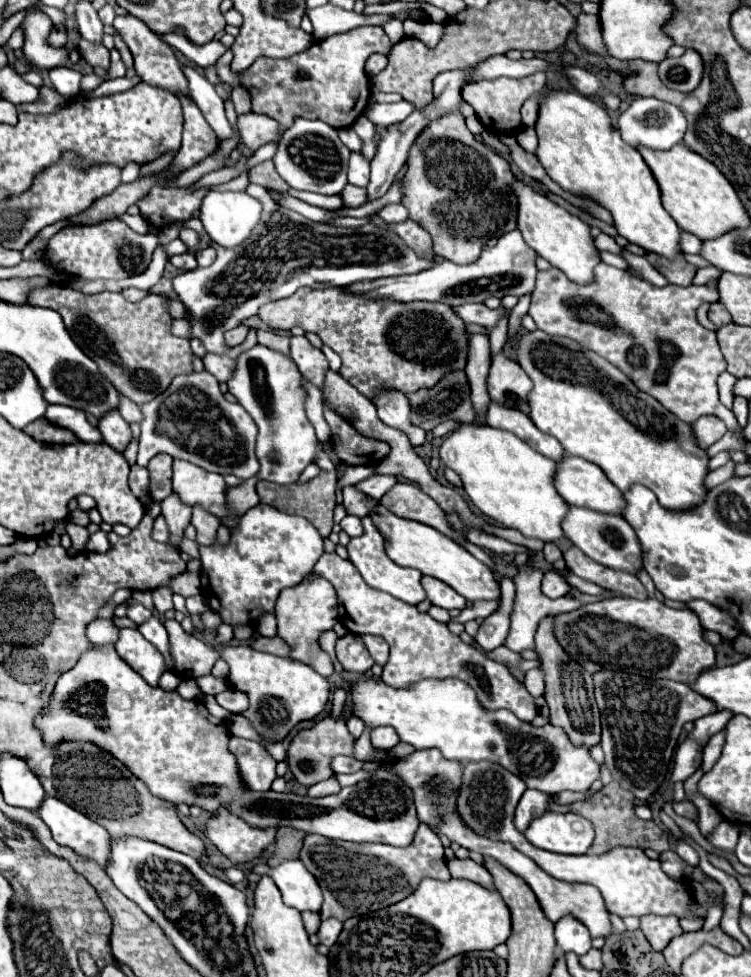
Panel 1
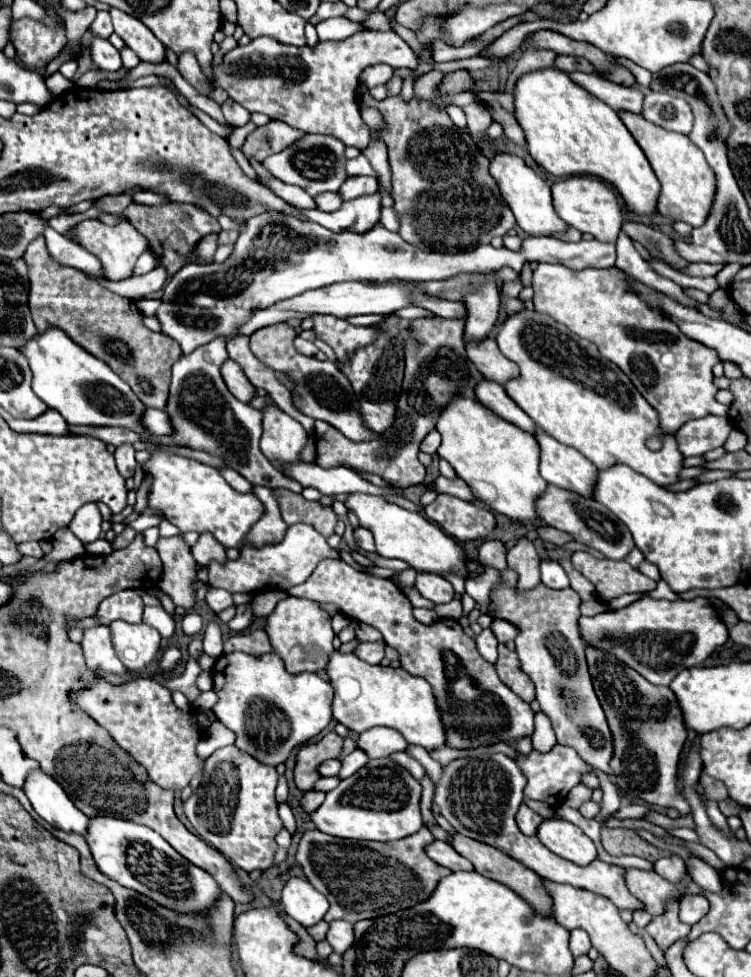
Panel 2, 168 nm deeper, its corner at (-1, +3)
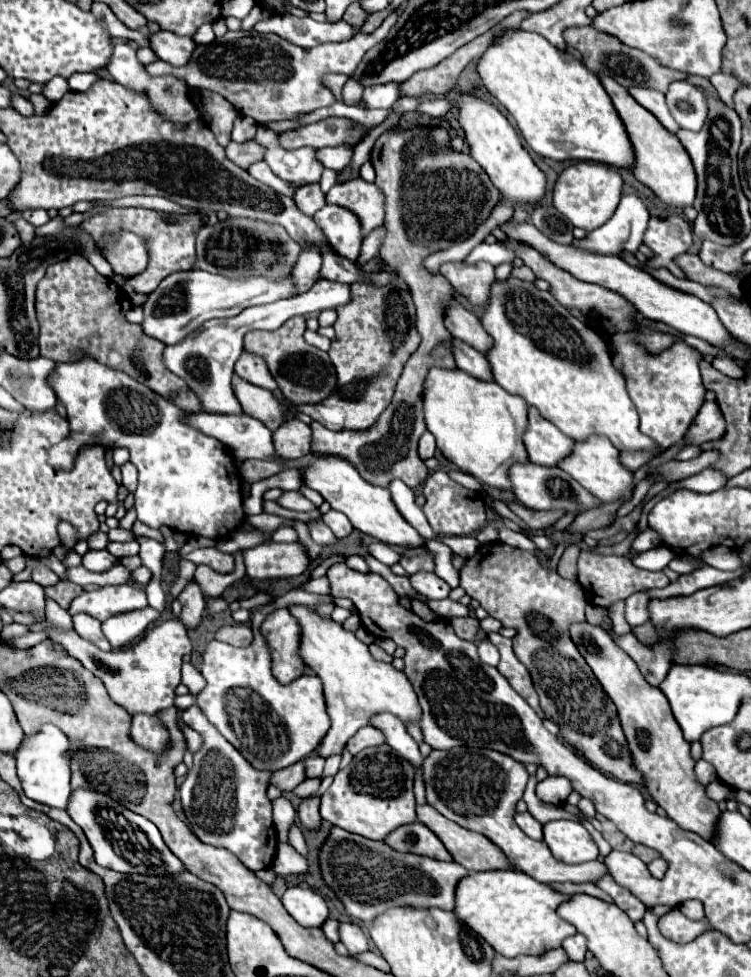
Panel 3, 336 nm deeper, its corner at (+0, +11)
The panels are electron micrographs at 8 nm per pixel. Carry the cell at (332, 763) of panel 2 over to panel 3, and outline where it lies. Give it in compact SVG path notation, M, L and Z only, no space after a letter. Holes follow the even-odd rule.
M319 755L307 757L307 759L305 759L305 771L307 771L307 777L321 777L323 767L325 767L325 759L319 757Z

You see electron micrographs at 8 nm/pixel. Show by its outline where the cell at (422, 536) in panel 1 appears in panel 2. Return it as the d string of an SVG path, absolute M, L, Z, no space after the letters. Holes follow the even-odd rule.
M352 493L344 501L346 509L354 513L360 521L360 527L368 529L374 535L376 551L388 559L402 559L410 563L418 571L434 571L434 573L456 573L466 575L466 555L462 547L446 535L438 525L428 523L426 517L420 513L408 511L396 503L388 503L384 497L366 495L366 493Z

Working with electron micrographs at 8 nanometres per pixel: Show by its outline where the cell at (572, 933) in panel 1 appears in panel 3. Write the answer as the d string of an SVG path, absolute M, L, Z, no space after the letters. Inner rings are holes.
M575 933L573 937L567 937L563 941L563 949L567 951L571 961L583 961L585 953L587 953L587 941L581 933Z

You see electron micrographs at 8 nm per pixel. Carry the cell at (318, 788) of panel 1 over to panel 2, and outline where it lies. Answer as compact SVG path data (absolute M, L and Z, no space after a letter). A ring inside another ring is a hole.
M306 791L304 797L302 797L302 801L300 801L300 807L302 807L306 813L312 813L312 811L316 811L316 809L322 805L324 795L326 795L326 793L320 793L320 791Z

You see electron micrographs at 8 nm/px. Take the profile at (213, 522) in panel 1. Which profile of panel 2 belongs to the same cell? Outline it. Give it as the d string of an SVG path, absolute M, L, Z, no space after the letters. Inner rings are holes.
M200 535L198 543L192 547L192 555L200 567L208 567L212 561L226 563L224 547L212 535Z

